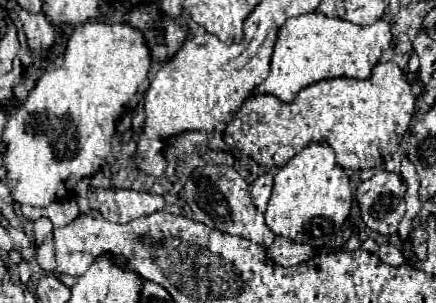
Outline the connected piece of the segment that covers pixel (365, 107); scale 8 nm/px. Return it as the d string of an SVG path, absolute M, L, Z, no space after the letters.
M378 63L372 69L369 79L327 79L317 81L309 87L303 87L297 97L289 103L279 101L273 95L255 93L249 97L243 107L233 115L233 119L225 125L223 139L231 149L239 149L241 153L253 157L257 163L267 167L285 165L295 153L299 153L309 143L327 143L335 151L335 159L343 169L367 169L375 167L381 159L385 159L387 149L399 147L405 129L409 127L413 113L413 91L409 81L403 77L401 69L393 63Z

